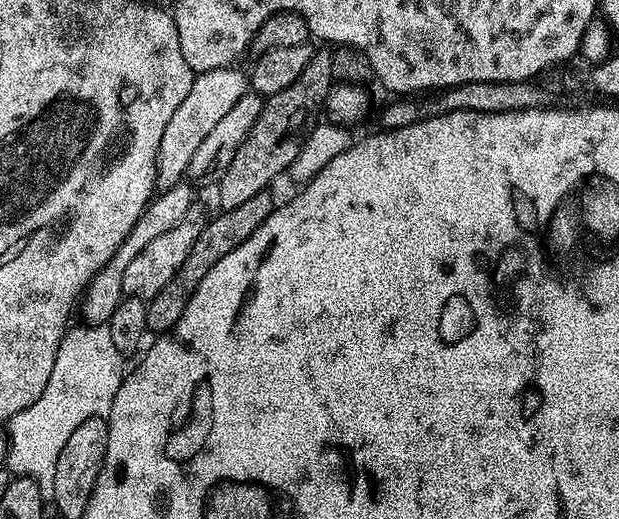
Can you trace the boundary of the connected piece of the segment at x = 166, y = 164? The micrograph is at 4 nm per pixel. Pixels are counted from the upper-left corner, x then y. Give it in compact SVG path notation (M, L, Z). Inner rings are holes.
M235 67L219 68L210 72L201 72L193 79L190 94L186 94L182 106L174 110L162 142L158 146L156 159L156 187L163 190L181 183L187 177L190 158L198 151L198 145L206 139L206 134L214 130L214 125L234 107L234 102L250 91L250 80L247 75L236 72Z

